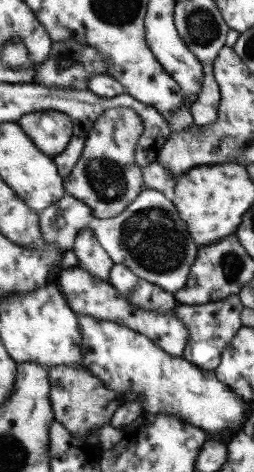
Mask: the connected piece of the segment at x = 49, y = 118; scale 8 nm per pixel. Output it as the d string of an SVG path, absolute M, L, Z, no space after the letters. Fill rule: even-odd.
M34 111L22 115L18 119L18 125L38 151L53 157L70 141L73 123L58 111Z

